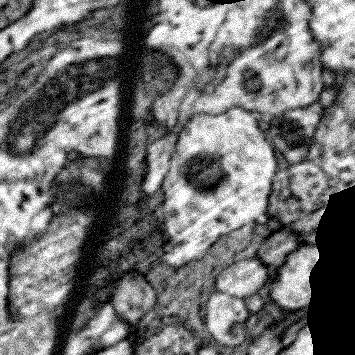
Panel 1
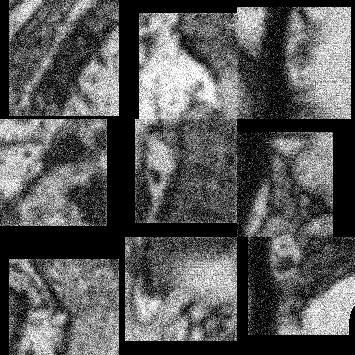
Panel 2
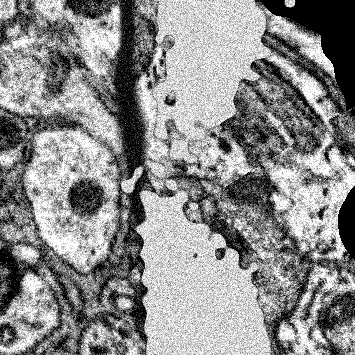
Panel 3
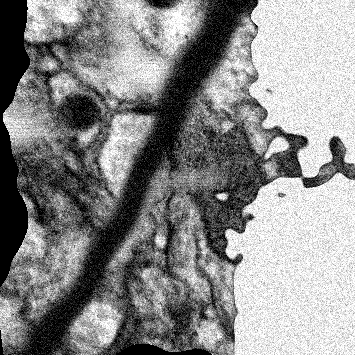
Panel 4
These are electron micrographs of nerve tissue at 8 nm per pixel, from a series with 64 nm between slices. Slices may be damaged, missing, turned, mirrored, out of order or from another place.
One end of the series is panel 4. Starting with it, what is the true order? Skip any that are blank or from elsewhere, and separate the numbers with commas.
4, 3, 2, 1

